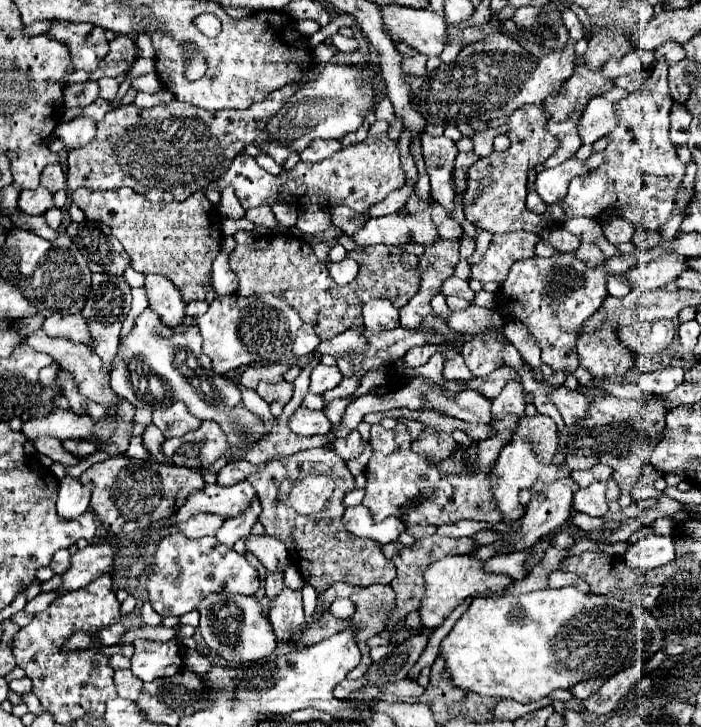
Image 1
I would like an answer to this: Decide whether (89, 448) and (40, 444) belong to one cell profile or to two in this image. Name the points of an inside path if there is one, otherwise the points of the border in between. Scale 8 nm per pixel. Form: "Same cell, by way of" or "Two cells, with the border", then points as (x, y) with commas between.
Two cells, with the border (62, 441), (63, 446), (68, 451), (70, 451), (70, 453), (73, 453), (74, 455), (76, 455), (76, 457), (81, 457), (82, 459)

